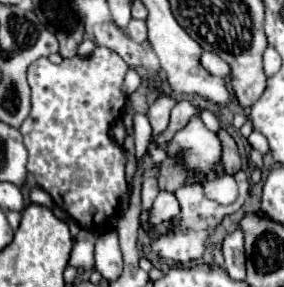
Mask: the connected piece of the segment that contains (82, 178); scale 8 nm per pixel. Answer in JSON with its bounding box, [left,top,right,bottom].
[20,45,128,235]

